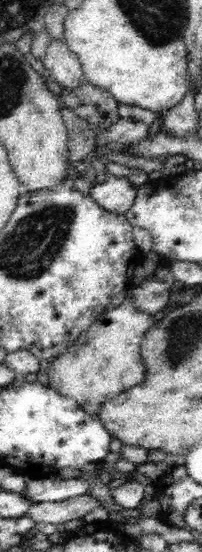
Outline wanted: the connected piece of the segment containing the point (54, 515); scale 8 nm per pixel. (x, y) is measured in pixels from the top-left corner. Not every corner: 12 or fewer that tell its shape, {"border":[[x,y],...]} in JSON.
{"border":[[88,493],[64,501],[36,503],[27,515],[38,526],[57,525],[100,506]]}

